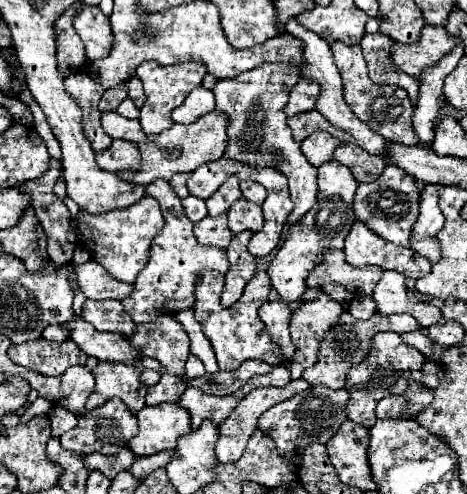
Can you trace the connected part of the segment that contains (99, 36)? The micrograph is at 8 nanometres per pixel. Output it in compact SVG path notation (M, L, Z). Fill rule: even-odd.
M84 5L74 19L74 29L80 35L86 47L86 57L90 61L108 55L108 49L112 49L110 23L108 17L100 11L100 7Z

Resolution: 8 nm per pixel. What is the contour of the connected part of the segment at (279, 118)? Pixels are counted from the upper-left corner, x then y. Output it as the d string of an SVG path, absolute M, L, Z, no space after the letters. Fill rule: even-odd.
M264 63L244 75L238 75L236 79L220 79L218 85L212 89L212 93L216 95L216 109L224 111L230 117L230 141L224 155L244 163L276 167L288 177L290 199L294 203L294 209L288 215L288 227L294 227L304 217L304 213L314 205L318 193L316 167L312 167L308 159L304 159L300 143L292 139L292 131L286 125L286 115L282 111L288 101L290 89L300 81L300 73L292 73L292 69L292 63ZM274 151L280 151L282 157L276 159L272 155Z

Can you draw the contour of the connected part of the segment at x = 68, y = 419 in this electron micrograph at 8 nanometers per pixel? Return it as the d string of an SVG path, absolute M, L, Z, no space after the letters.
M52 407L48 417L50 417L50 427L52 427L52 437L60 437L68 429L76 427L76 421L78 421L76 415L72 415L70 411L64 411L62 407Z

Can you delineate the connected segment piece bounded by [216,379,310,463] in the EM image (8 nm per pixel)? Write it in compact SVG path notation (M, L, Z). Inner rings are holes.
M296 379L296 381L290 381L286 387L262 387L262 389L250 391L250 393L242 399L242 403L238 403L238 407L230 413L230 417L220 423L220 439L218 439L218 443L216 443L216 457L218 457L218 461L220 461L220 463L238 461L238 459L242 457L244 449L246 449L248 439L250 439L252 433L256 431L258 417L260 417L266 409L270 409L272 405L282 403L282 401L294 397L296 393L300 393L300 391L304 391L304 389L308 389L308 387L310 387L310 383L308 383L306 379Z

